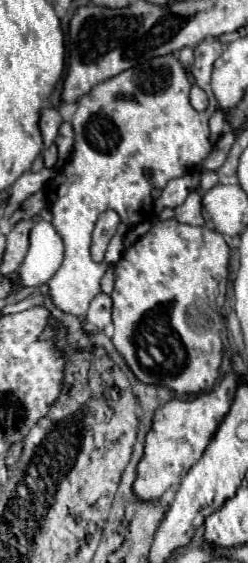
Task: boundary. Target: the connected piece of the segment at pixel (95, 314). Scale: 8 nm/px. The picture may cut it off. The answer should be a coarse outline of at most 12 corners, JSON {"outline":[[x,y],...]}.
{"outline":[[96,295],[82,319],[84,333],[100,333],[112,321],[110,297]]}

